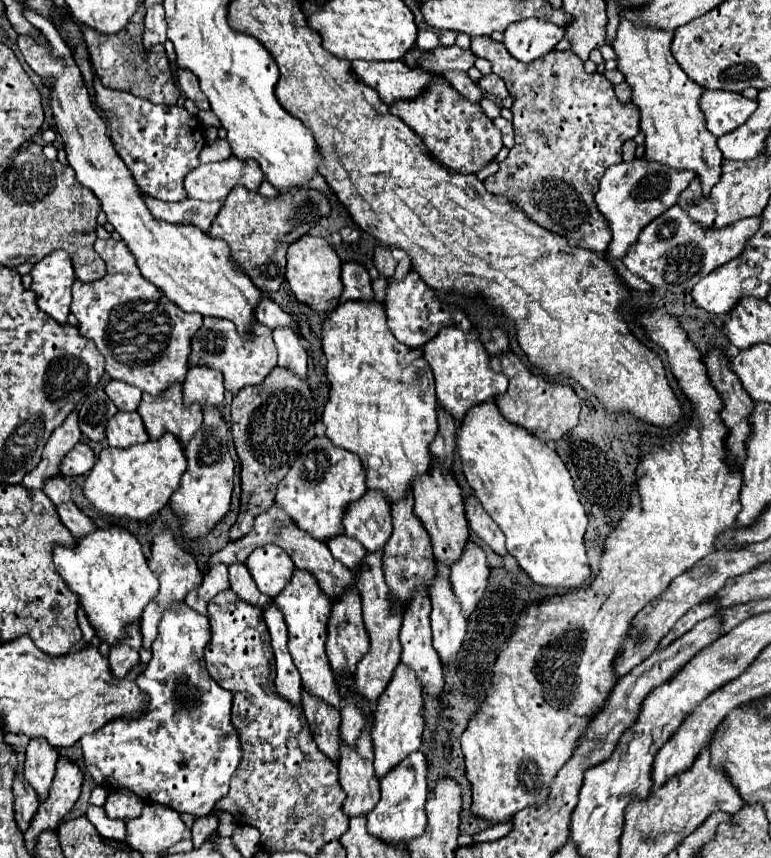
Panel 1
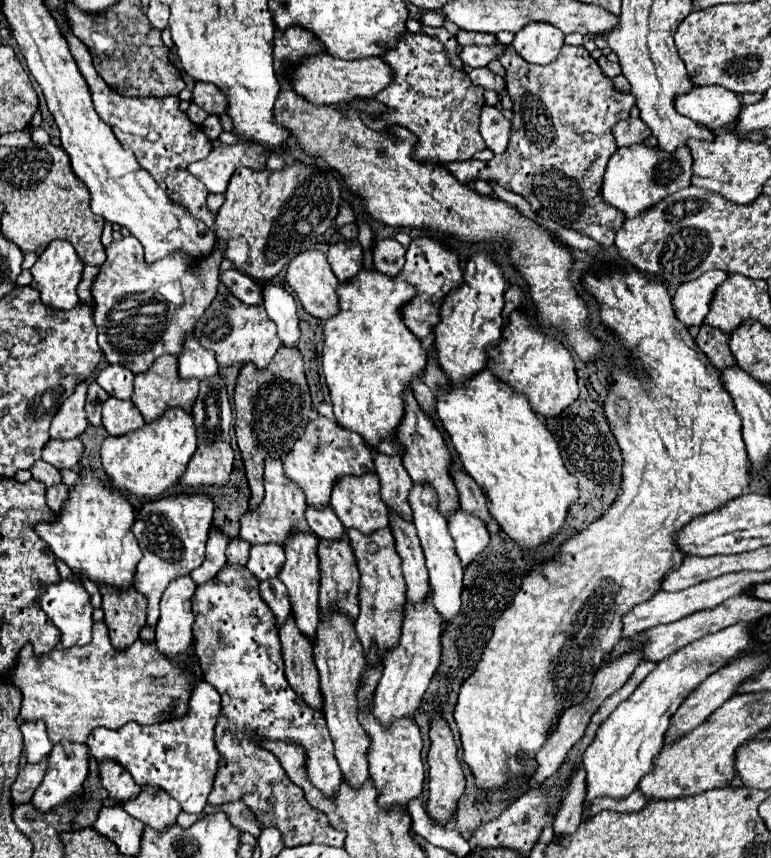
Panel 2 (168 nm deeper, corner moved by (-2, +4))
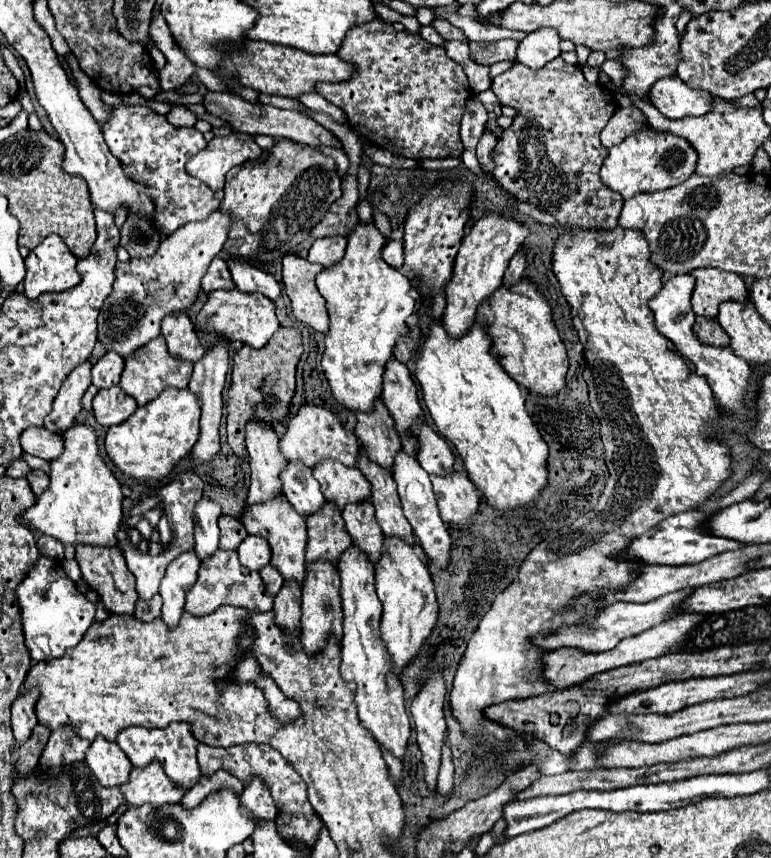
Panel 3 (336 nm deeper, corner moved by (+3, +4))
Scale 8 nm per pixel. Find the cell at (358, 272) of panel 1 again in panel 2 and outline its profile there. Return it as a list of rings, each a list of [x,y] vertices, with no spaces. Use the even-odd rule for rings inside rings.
[[[338,242],[338,244],[332,244],[330,250],[328,250],[328,260],[332,264],[332,270],[336,274],[336,278],[346,284],[350,282],[362,268],[362,246],[358,242]]]

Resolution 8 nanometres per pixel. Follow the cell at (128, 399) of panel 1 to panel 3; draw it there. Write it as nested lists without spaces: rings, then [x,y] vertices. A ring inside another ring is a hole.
[[[107,352],[93,366],[93,384],[97,388],[111,388],[119,384],[121,372],[123,372],[123,358],[117,352]]]

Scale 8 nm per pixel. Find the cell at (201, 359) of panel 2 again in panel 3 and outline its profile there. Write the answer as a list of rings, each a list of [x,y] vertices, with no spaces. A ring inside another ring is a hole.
[[[169,314],[161,320],[161,334],[167,340],[169,352],[181,360],[197,362],[205,350],[193,330],[193,324],[187,314]]]

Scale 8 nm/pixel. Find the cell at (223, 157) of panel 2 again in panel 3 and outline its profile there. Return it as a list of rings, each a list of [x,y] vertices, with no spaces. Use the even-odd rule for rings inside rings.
[[[231,132],[229,136],[215,136],[205,150],[195,154],[187,164],[187,172],[201,182],[205,182],[211,190],[221,190],[225,184],[225,174],[239,164],[249,160],[257,160],[261,156],[261,148],[249,134]]]

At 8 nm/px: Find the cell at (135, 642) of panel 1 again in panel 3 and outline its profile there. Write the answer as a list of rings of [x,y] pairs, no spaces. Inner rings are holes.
[[[77,544],[75,550],[77,550],[75,560],[81,566],[85,582],[101,596],[105,608],[111,614],[133,614],[137,602],[137,590],[135,590],[135,578],[125,564],[123,550],[119,546],[107,548],[107,546],[85,546],[85,544]]]

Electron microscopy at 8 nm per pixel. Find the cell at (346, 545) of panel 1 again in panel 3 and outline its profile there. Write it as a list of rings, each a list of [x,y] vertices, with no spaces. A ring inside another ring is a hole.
[[[299,460],[287,462],[287,466],[279,476],[281,476],[281,484],[283,484],[281,490],[285,498],[293,504],[293,508],[301,516],[309,516],[325,504],[319,484],[311,474],[311,468],[307,468],[303,462]]]

